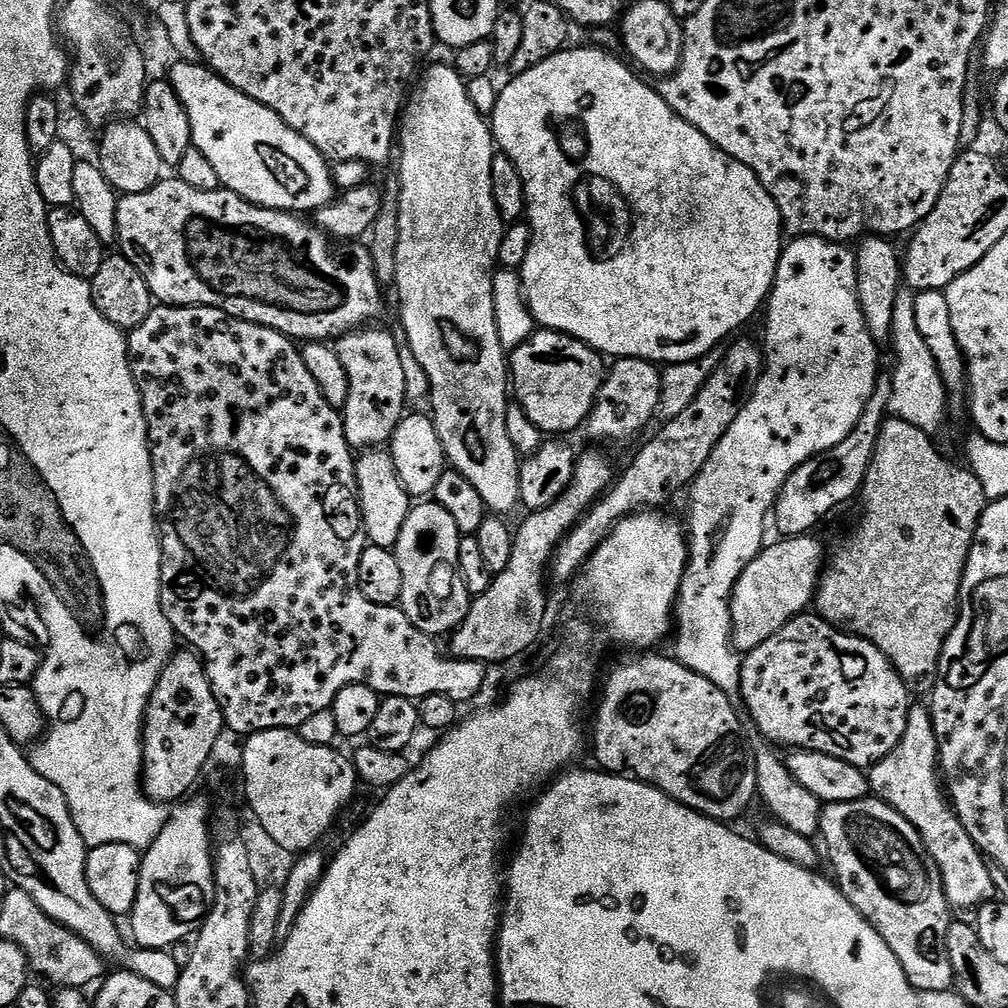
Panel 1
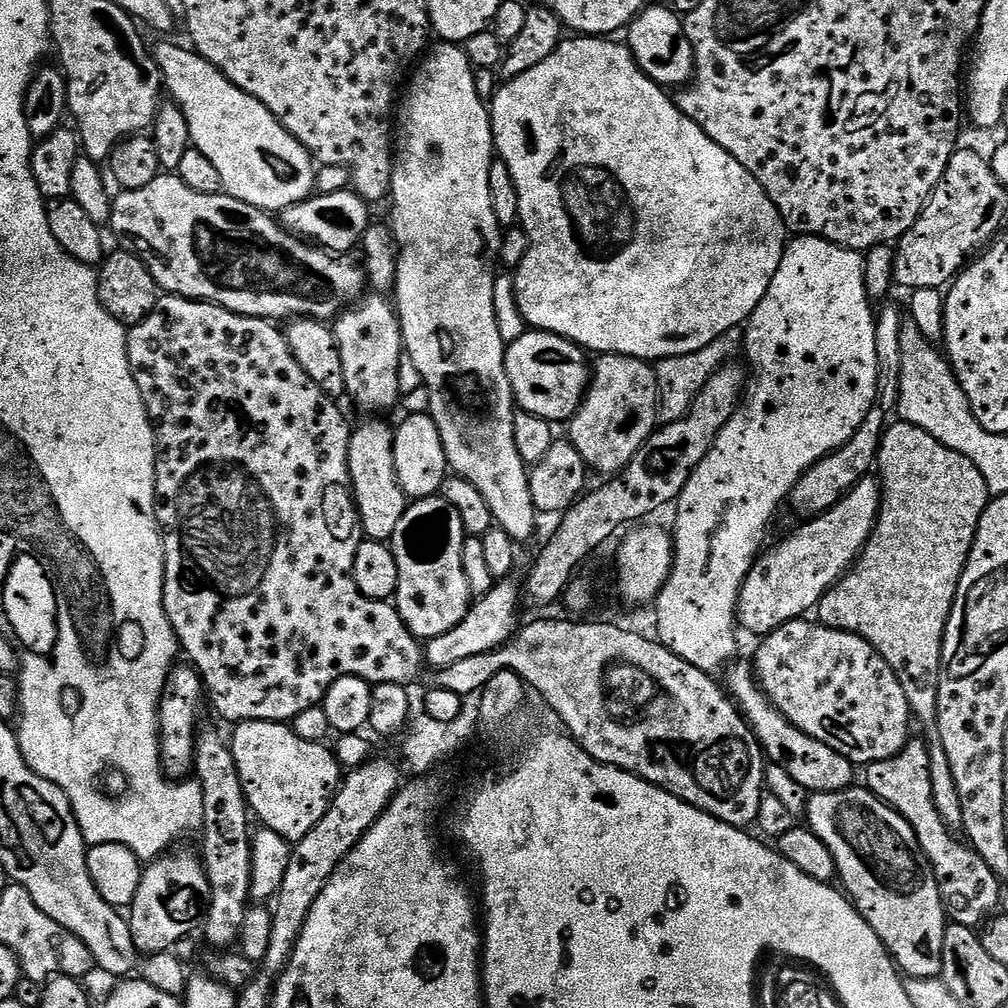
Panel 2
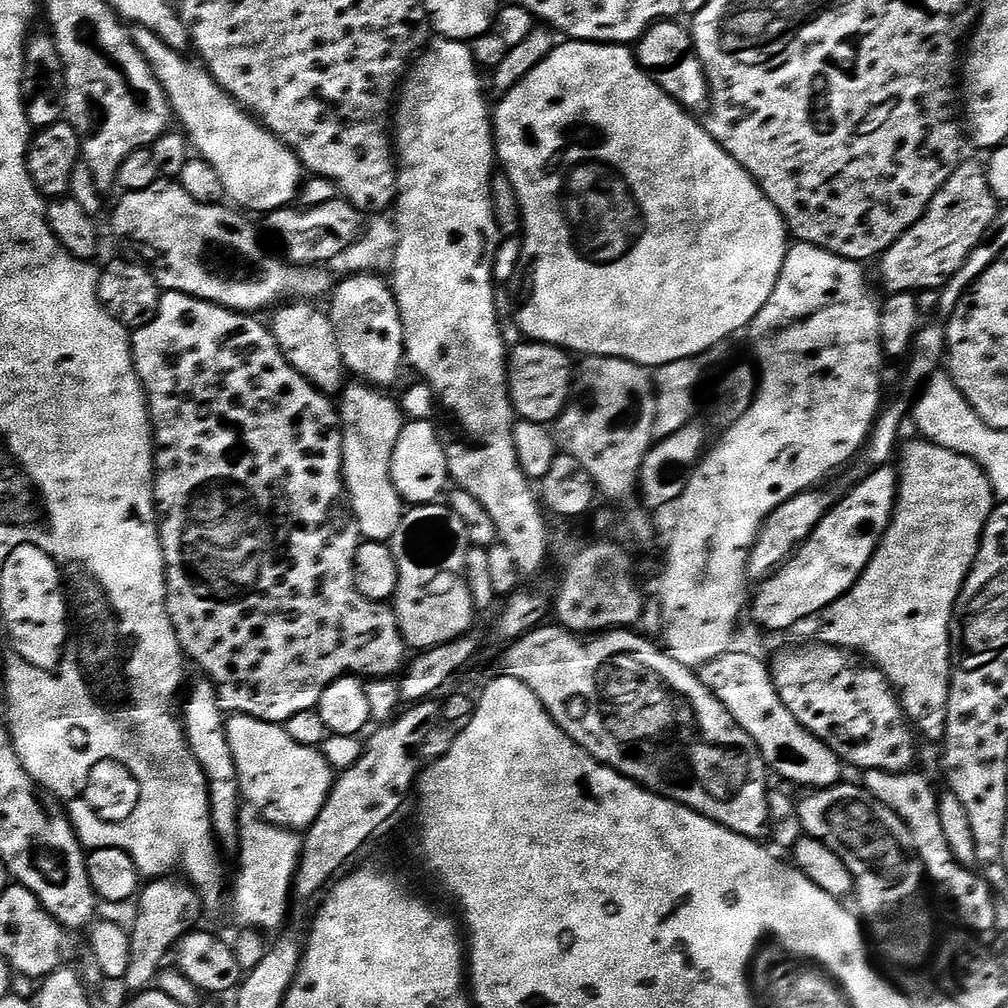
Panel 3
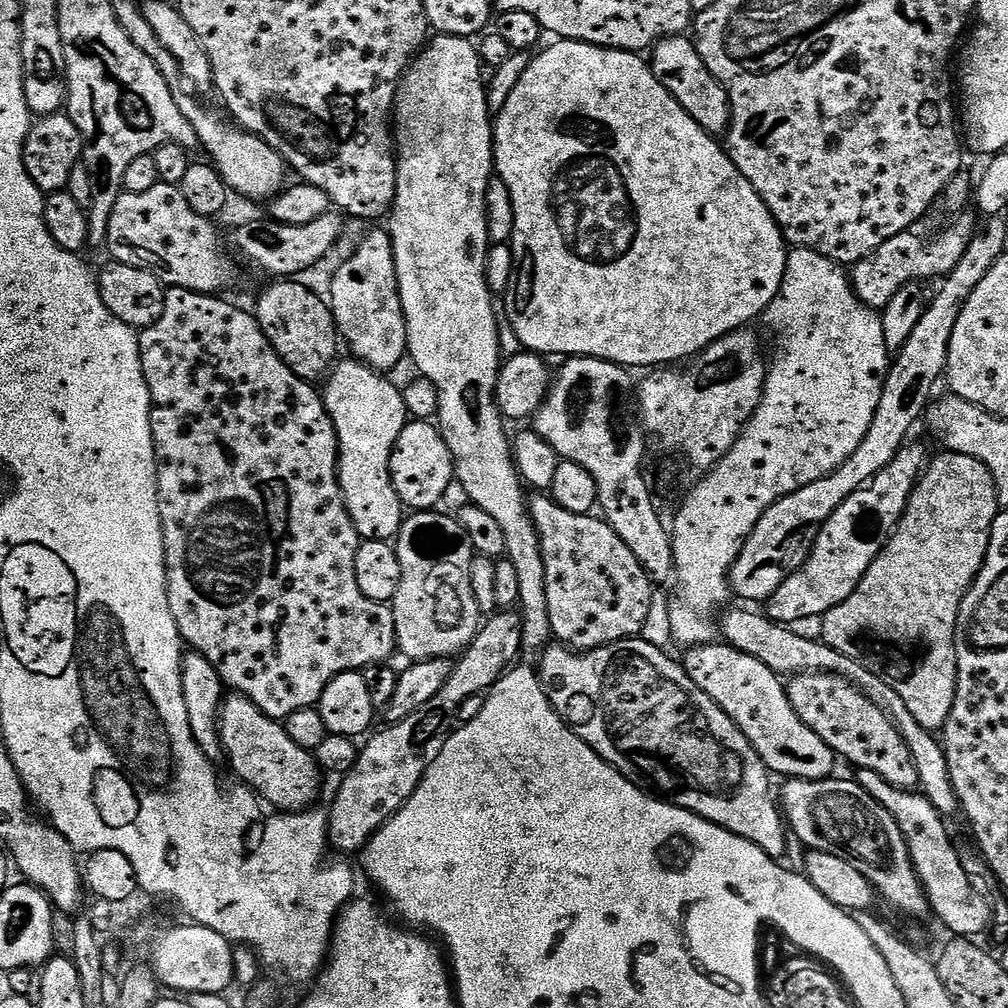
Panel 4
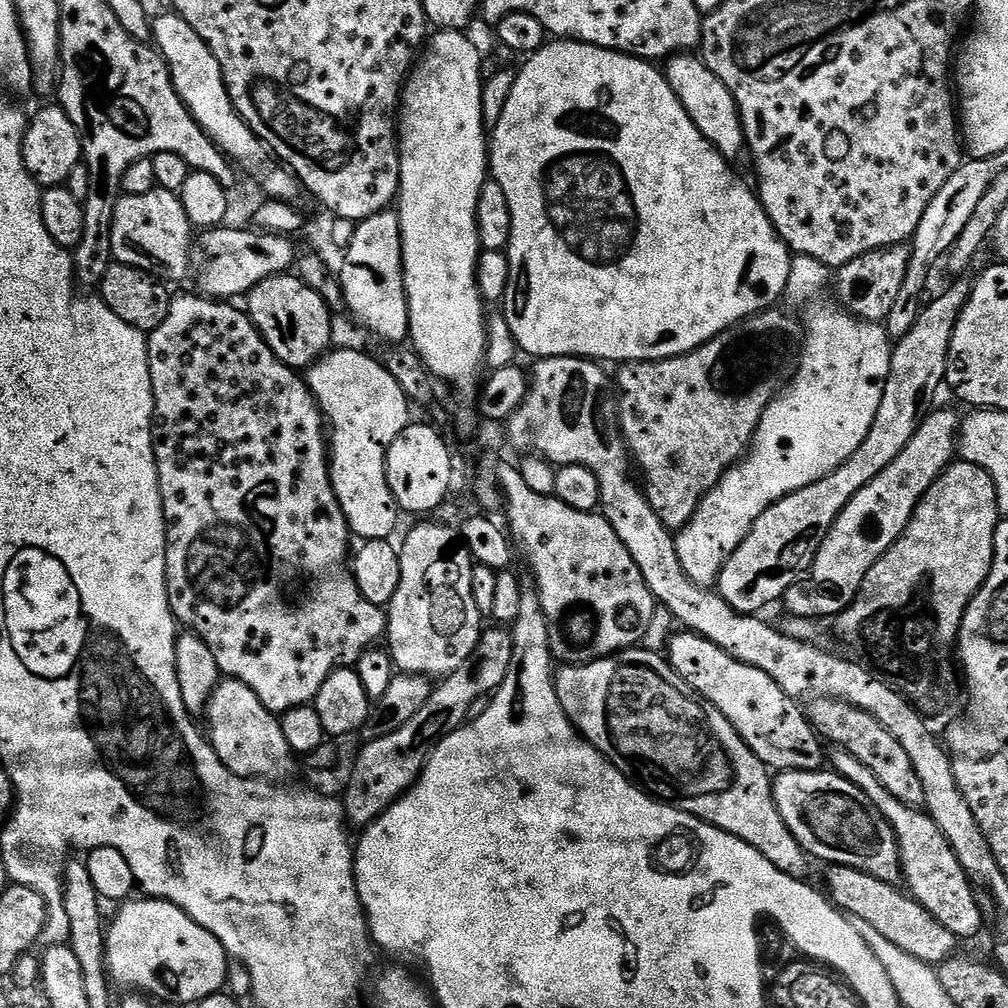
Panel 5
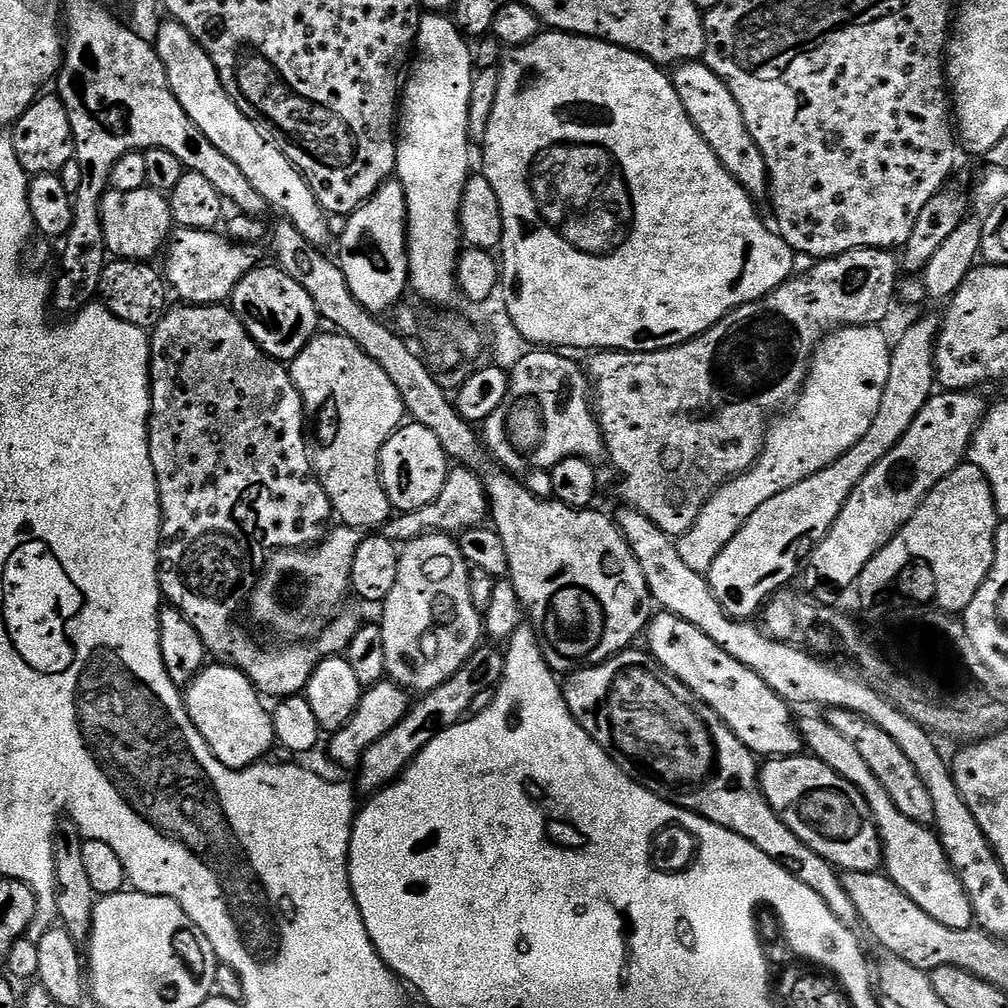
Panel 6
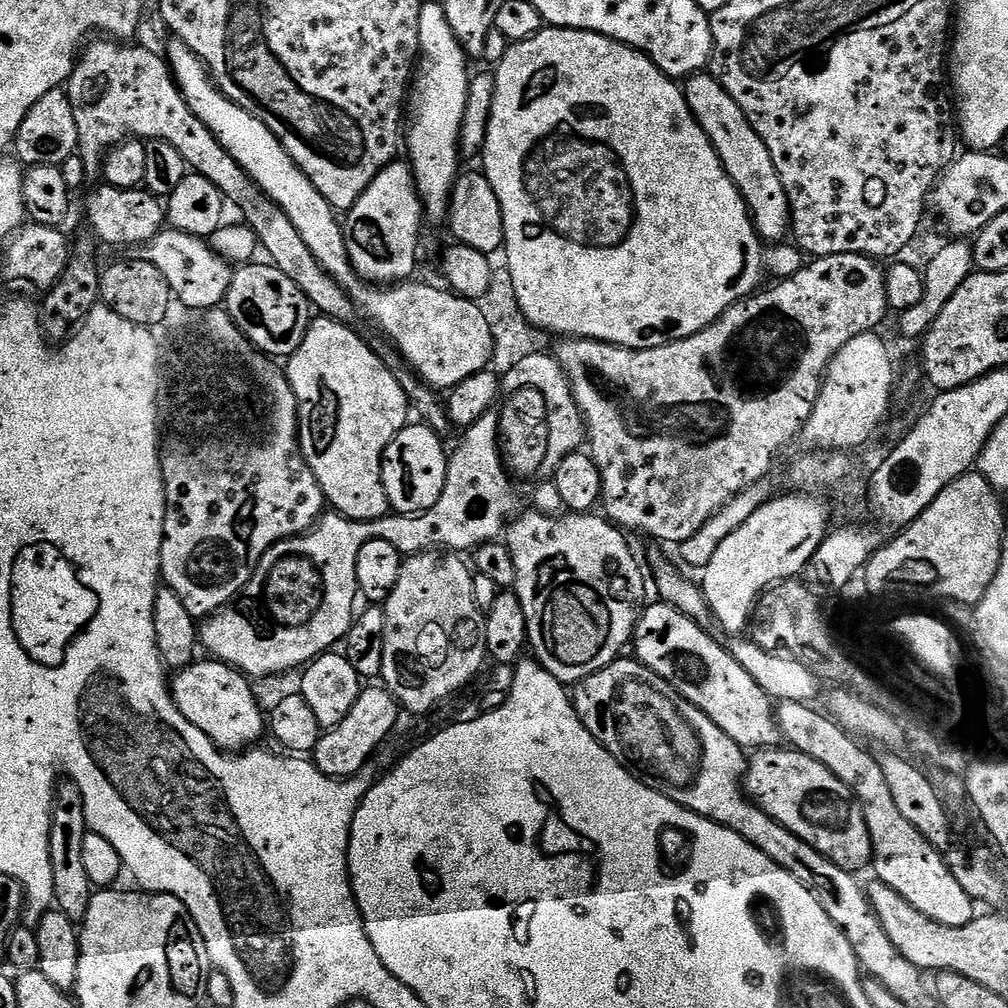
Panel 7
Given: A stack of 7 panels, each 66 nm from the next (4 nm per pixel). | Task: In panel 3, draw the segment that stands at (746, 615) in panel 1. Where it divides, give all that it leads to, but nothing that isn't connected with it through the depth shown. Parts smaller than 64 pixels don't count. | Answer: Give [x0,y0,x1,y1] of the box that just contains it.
[750,466,896,632]

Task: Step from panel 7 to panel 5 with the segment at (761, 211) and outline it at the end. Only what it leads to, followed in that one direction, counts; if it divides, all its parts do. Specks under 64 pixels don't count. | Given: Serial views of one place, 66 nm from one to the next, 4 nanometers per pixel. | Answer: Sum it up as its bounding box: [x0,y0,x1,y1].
[662,54,746,162]

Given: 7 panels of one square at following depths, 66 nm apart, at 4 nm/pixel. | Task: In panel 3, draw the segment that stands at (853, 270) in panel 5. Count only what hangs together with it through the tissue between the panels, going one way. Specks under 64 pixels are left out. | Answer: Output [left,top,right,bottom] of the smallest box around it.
[879,159,998,294]

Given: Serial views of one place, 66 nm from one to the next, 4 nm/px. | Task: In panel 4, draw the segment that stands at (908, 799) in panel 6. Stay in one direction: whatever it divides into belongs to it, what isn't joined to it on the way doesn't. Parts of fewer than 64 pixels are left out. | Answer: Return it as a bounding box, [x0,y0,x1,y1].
[787,672,918,789]

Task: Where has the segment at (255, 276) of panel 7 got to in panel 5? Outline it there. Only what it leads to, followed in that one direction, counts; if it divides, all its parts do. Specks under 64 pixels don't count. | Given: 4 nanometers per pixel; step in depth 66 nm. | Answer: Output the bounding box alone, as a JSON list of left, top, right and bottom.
[246,274,333,370]

